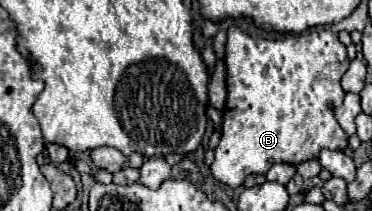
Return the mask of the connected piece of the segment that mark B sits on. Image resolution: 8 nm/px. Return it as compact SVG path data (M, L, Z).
M233 25L227 35L227 105L221 141L211 163L217 181L239 187L247 175L265 175L275 163L299 165L315 159L321 149L347 149L349 135L339 127L335 107L343 103L341 77L351 59L335 33L321 29L287 39L265 39Z

